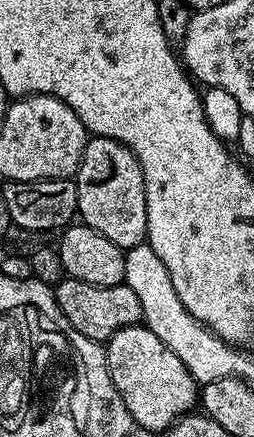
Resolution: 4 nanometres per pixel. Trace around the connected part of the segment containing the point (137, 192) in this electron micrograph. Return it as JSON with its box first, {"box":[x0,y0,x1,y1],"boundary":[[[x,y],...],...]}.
{"box":[74,135,147,253],"boundary":[[[101,135],[89,138],[74,178],[78,189],[76,209],[83,226],[102,233],[102,237],[114,241],[114,245],[126,253],[147,240],[144,178],[136,155],[129,147]]]}

